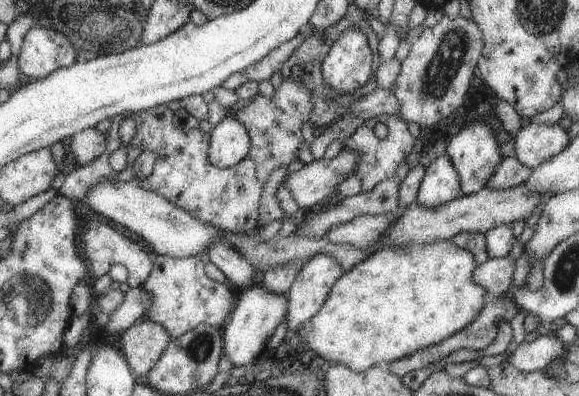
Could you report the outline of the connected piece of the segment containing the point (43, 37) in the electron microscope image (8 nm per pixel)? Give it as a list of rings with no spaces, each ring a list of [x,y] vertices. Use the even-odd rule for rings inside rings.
[[[37,25],[27,34],[19,66],[24,76],[37,81],[78,62],[77,47],[66,34]]]

